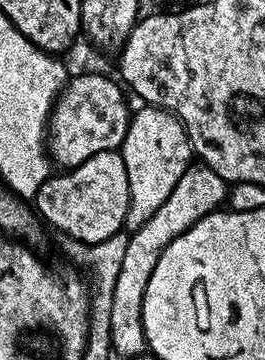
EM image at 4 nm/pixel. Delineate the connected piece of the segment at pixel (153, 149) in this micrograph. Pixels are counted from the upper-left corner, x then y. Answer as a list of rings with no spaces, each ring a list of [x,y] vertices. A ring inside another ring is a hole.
[[[141,106],[129,118],[129,129],[119,149],[123,163],[127,168],[128,185],[130,186],[130,206],[127,210],[124,227],[132,230],[143,226],[175,190],[175,182],[195,160],[193,144],[187,130],[172,112],[164,108]]]

